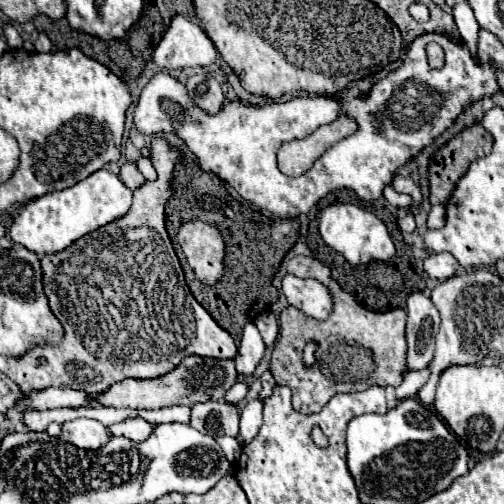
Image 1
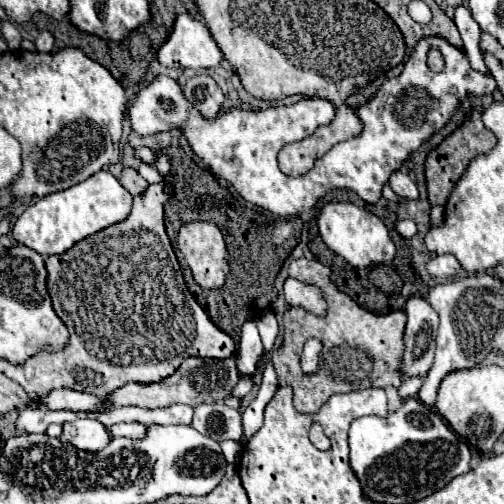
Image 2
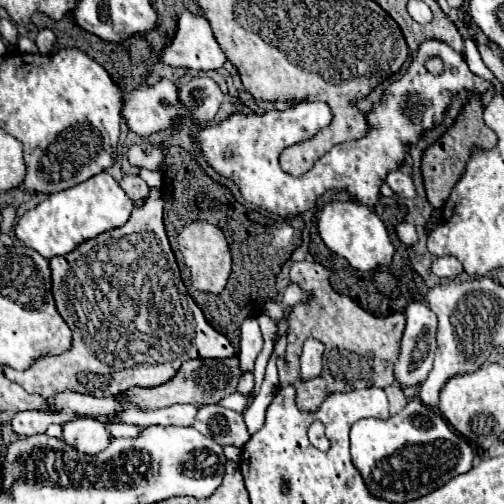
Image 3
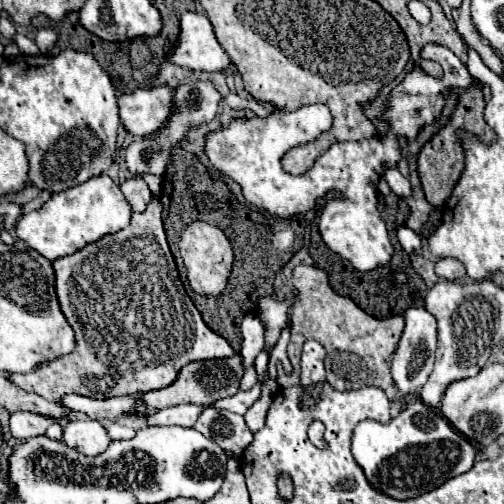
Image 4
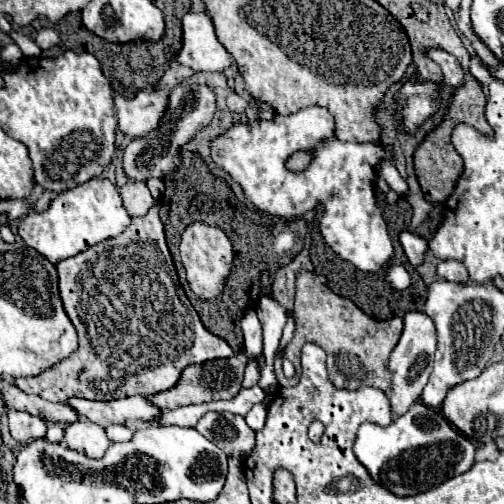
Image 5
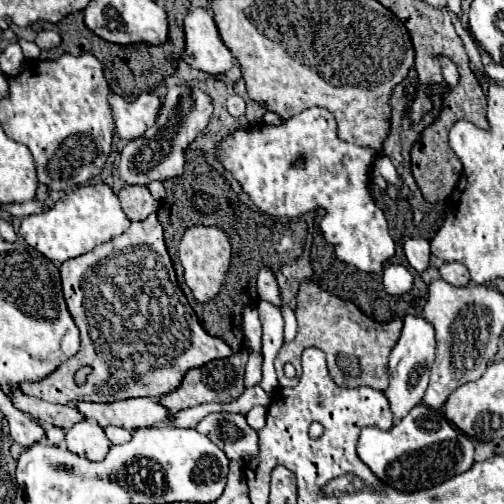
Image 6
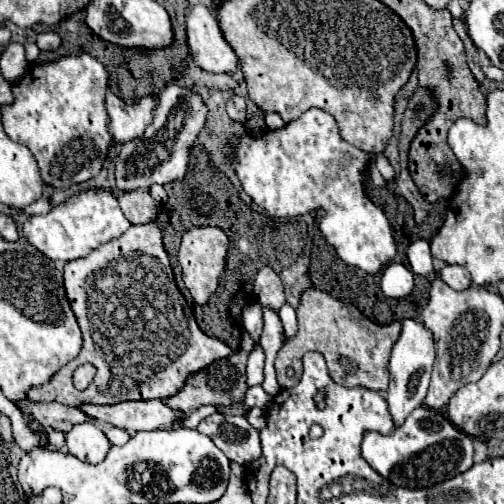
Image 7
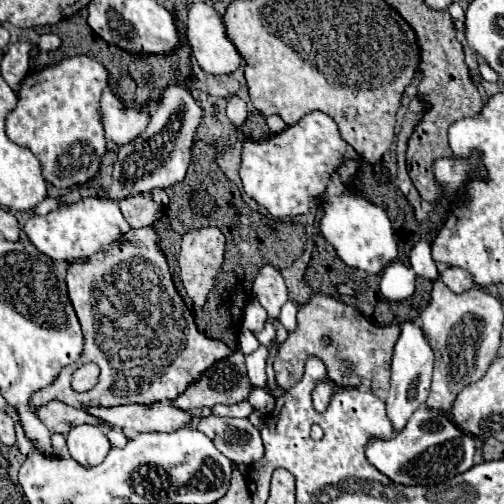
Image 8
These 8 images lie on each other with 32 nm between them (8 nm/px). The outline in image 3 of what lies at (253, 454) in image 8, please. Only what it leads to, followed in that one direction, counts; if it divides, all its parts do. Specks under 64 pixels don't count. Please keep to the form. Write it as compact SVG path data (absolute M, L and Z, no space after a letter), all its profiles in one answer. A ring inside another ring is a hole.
M220 404L200 406L194 428L204 436L216 440L218 444L236 444L238 448L242 448L250 440L242 414Z

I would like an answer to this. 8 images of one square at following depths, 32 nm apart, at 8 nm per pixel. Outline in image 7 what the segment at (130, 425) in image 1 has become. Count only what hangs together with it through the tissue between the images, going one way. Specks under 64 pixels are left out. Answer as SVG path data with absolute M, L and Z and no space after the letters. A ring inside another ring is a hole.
M106 424L106 426L102 426L102 430L104 430L106 438L108 438L112 444L116 444L116 446L120 446L120 444L126 444L126 442L130 440L130 434L128 434L126 430L122 430L122 428L116 428L116 426L110 426L110 424Z

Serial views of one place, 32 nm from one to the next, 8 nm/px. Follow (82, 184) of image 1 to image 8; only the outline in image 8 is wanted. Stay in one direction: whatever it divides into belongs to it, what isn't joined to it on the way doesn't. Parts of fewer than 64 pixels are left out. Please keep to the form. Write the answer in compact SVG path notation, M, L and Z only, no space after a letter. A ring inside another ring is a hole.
M84 196L78 202L58 206L46 216L32 216L24 224L24 232L30 242L44 252L52 260L78 260L86 258L92 252L100 250L104 244L118 240L124 232L128 232L130 224L124 220L116 200L108 196Z

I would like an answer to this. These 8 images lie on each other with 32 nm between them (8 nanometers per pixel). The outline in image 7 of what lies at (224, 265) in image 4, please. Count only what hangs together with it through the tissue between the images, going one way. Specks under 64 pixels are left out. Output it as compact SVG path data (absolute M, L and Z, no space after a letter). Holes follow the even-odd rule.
M210 226L190 228L182 236L182 244L180 244L182 276L184 276L184 282L186 282L186 288L190 290L196 304L206 304L208 298L216 292L220 278L226 272L228 246L230 246L228 236L220 228L210 228Z

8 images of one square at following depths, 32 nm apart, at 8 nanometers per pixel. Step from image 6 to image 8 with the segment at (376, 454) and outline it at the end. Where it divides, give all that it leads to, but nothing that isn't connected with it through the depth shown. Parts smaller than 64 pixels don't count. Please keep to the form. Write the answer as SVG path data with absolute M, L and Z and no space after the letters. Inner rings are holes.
M420 406L400 432L390 440L370 438L364 450L368 462L396 484L434 486L474 466L474 438L462 432L444 412L432 412Z

